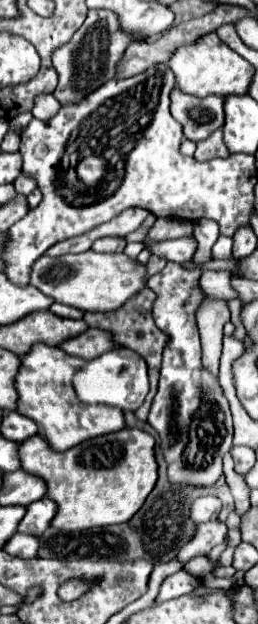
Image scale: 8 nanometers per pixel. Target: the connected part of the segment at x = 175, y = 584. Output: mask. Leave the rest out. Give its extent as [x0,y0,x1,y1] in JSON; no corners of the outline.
[156,571,200,603]

